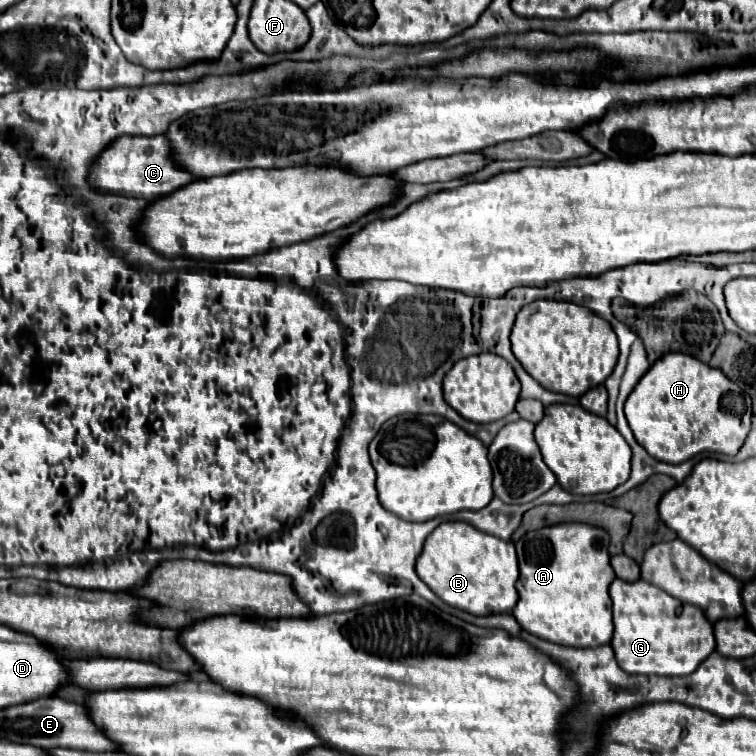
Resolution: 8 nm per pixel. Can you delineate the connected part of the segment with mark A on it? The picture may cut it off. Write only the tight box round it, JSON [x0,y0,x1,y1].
[512,523,616,647]

